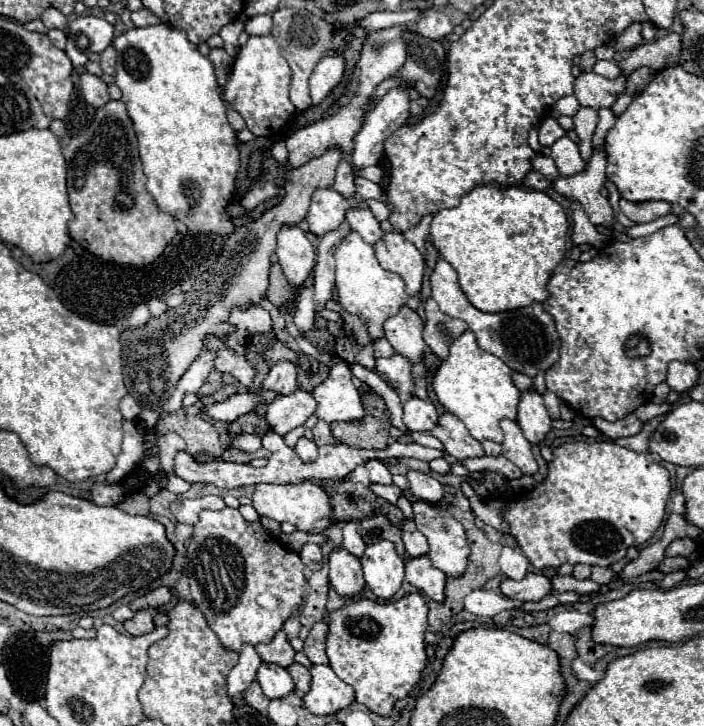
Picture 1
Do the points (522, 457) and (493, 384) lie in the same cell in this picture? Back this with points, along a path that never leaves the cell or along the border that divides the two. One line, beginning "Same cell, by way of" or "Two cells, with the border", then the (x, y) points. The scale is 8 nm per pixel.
Two cells, with the border (501, 444), (503, 441), (503, 433), (501, 432), (500, 421), (504, 419), (517, 420)

